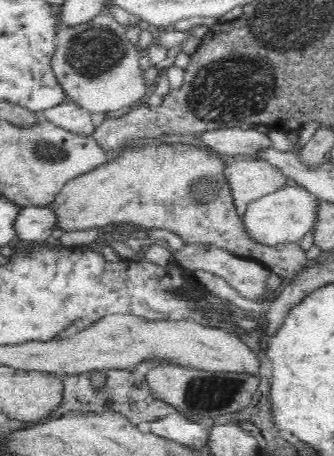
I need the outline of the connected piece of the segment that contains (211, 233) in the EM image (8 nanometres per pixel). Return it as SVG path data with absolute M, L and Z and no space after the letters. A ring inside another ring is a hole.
M148 142L145 145L130 145L126 150L113 155L113 160L106 165L87 174L81 174L70 180L54 196L47 208L54 216L54 226L59 230L71 232L71 230L89 230L99 228L113 223L133 223L140 229L167 229L179 239L187 243L209 243L223 250L229 251L232 255L245 259L256 259L271 272L282 279L282 285L290 283L296 276L305 269L307 257L298 243L289 244L291 248L285 250L281 243L276 245L263 244L253 239L242 217L237 216L234 206L222 178L222 168L225 166L220 155L209 152L202 146L185 142L168 144Z

